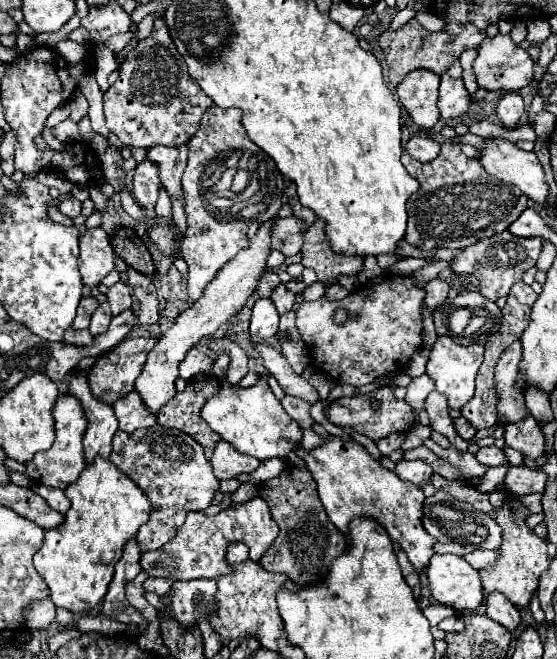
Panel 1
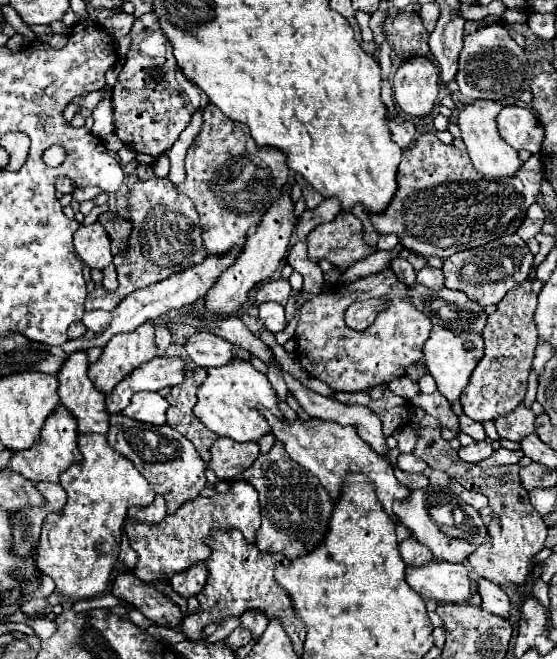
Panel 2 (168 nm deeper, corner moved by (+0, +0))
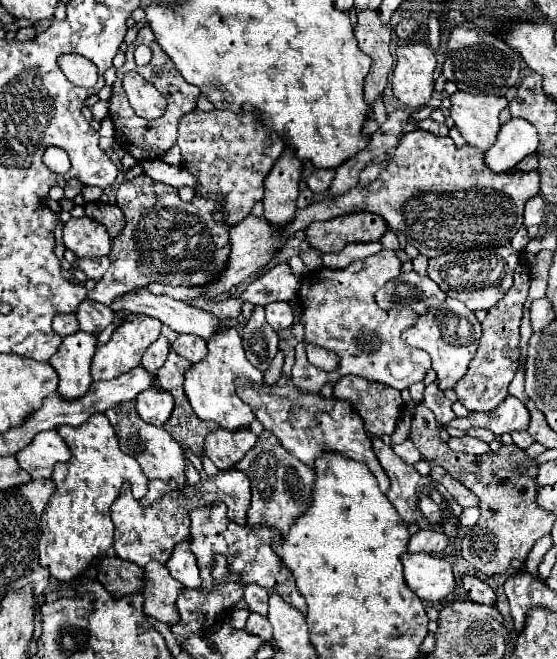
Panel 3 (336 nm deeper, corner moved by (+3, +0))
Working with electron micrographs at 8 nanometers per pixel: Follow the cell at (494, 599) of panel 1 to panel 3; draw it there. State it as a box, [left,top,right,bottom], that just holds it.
[461,575,495,605]

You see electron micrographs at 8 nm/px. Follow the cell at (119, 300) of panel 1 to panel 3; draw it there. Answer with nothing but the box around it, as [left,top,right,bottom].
[73,257,109,281]

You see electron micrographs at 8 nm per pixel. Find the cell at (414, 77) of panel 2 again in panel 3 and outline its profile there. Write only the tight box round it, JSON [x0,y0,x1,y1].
[391,41,435,109]

